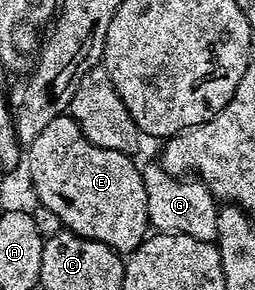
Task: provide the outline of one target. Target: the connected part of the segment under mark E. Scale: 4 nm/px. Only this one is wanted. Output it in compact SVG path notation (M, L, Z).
M71 115L55 117L32 145L26 149L26 165L32 176L32 185L36 188L36 201L50 207L58 219L62 219L65 230L76 233L86 239L94 239L98 243L106 243L121 255L133 253L149 236L148 208L146 207L146 187L141 166L132 162L133 158L126 153L106 151L106 147L98 147L82 135L78 123Z

